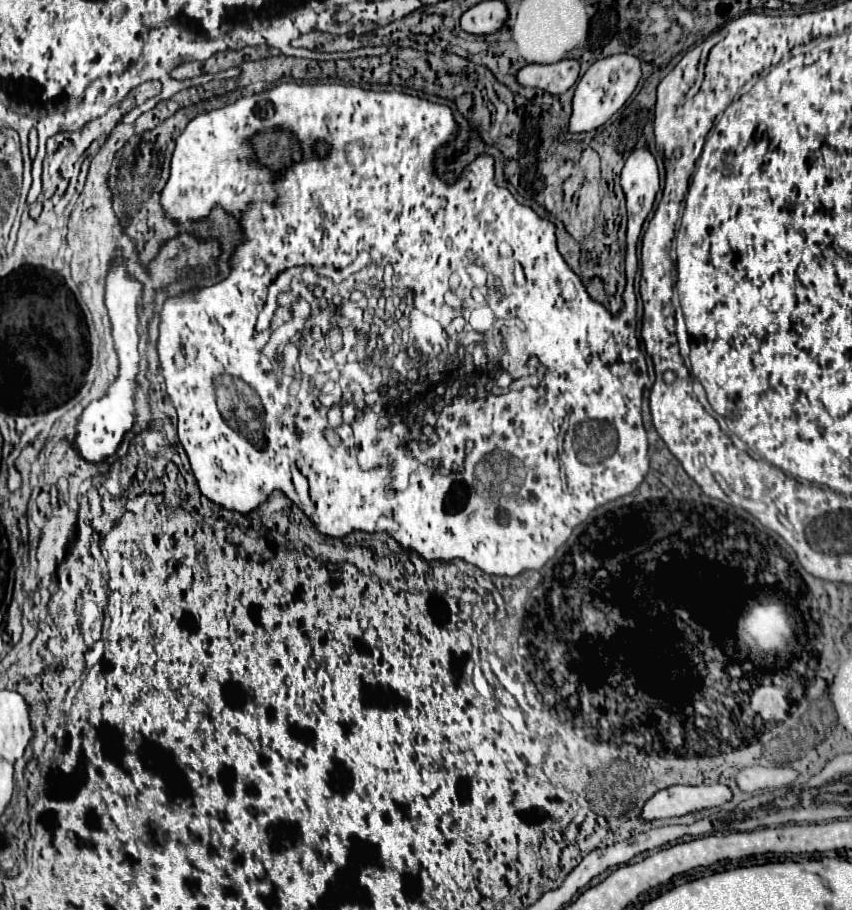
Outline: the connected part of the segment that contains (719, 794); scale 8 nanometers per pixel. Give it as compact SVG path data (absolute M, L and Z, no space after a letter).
M673 785L667 789L657 791L641 809L643 821L663 819L663 817L679 817L701 809L721 807L729 801L729 787L725 785L701 785L701 787L687 787L687 785Z

